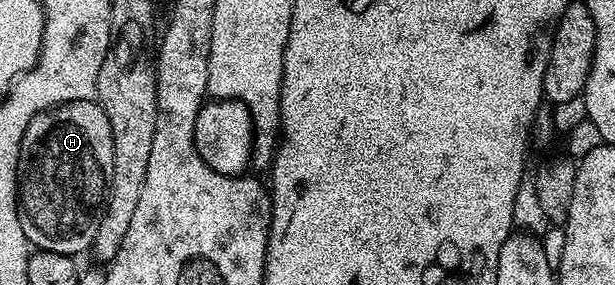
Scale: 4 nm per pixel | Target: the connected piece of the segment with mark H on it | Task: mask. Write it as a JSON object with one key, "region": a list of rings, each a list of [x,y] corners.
{"region":[[[96,100],[56,105],[46,113],[36,113],[31,123],[27,123],[27,131],[21,140],[17,214],[23,223],[23,235],[27,235],[34,250],[46,249],[70,255],[78,255],[84,249],[85,252],[92,250],[95,231],[99,231],[109,198],[112,158],[111,123],[107,123],[107,115]]]}

